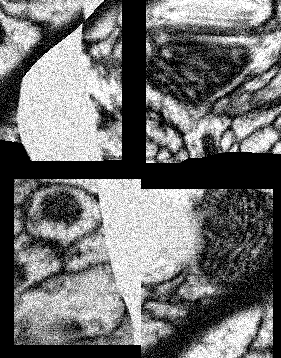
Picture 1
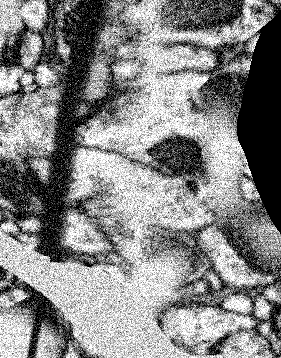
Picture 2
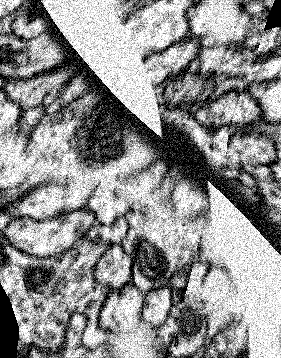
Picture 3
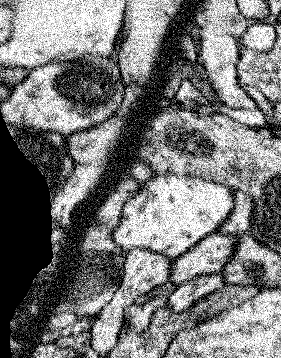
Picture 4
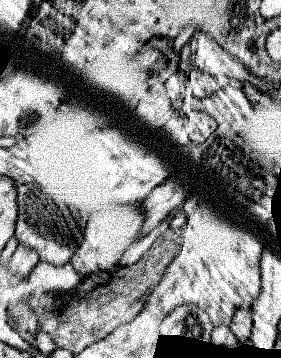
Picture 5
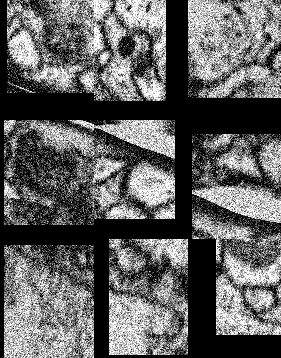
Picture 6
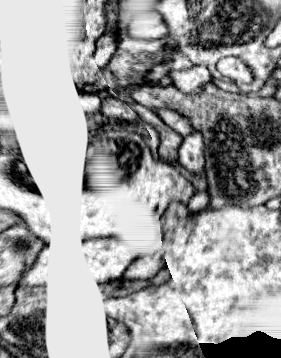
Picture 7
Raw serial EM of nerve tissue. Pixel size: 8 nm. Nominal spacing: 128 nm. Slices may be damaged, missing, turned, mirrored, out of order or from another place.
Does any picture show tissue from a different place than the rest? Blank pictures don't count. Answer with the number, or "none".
3

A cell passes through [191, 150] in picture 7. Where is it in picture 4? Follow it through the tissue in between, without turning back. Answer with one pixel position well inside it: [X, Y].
[185, 295]

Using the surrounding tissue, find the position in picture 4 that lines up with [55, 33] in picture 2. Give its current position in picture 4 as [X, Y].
[209, 56]

